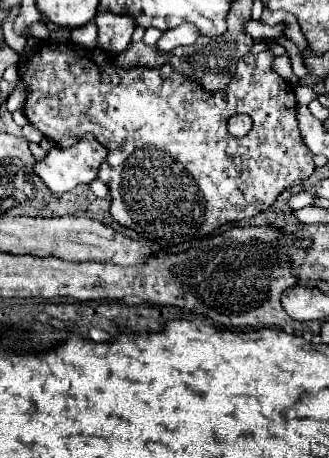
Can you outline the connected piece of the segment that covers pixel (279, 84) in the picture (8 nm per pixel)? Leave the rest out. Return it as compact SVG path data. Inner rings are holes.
M53 30L49 32L49 38L43 40L39 44L39 50L35 52L35 56L25 58L19 62L19 76L25 84L25 106L23 112L27 116L27 120L51 142L55 142L59 148L69 148L73 144L77 144L85 134L93 134L97 142L101 142L109 152L111 152L111 216L121 224L127 226L131 230L135 230L141 238L145 238L147 242L153 242L161 248L171 246L171 244L179 244L179 242L191 242L191 240L199 240L207 234L211 234L213 230L217 230L223 224L229 222L239 222L239 220L247 220L253 218L255 214L259 214L259 210L267 210L269 206L273 206L275 198L289 186L293 184L301 184L305 182L313 170L313 154L311 150L307 150L307 146L303 144L303 138L299 134L299 126L297 126L297 100L295 100L295 90L293 86L283 80L273 68L273 52L265 50L259 54L245 54L239 62L237 62L237 70L229 82L229 86L225 86L219 92L207 92L203 90L199 84L191 82L187 76L181 76L179 72L175 72L171 68L171 64L165 66L157 66L157 68L147 68L147 66L133 66L133 68L117 68L113 66L115 58L107 58L107 54L103 54L103 50L99 50L99 46L95 48L81 48L77 44L71 42L71 30ZM231 114L249 114L253 118L253 128L245 138L235 138L227 132L227 120Z

